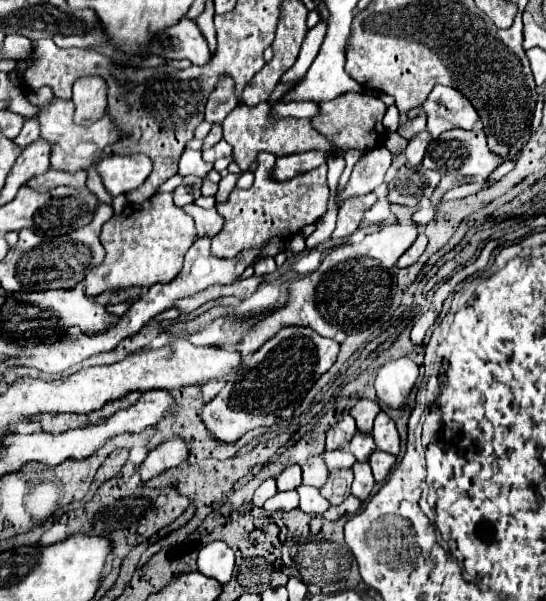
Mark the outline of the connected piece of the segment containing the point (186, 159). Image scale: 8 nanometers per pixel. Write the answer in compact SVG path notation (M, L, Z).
M187 149L179 161L179 175L197 175L205 177L213 169L213 163L205 163L201 151Z

